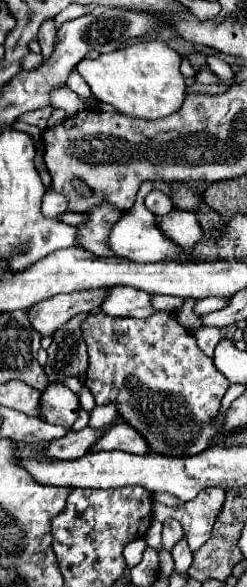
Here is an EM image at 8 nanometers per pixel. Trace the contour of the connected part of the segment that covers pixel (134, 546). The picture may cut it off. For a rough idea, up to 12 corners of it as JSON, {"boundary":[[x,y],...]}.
{"boundary":[[145,539],[133,541],[125,547],[123,555],[127,567],[141,561],[149,545]]}

